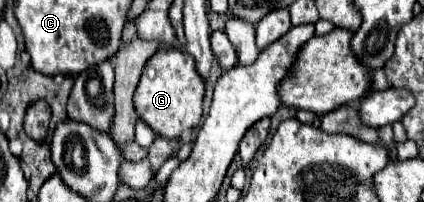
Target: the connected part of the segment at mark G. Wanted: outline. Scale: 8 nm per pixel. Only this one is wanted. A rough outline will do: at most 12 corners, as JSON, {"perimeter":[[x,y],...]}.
{"perimeter":[[182,49],[146,63],[134,105],[154,133],[188,135],[204,81]]}

